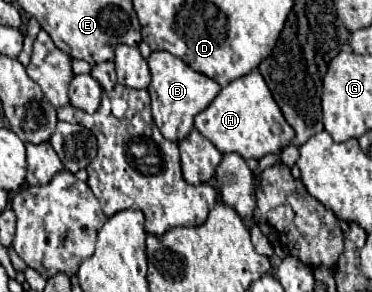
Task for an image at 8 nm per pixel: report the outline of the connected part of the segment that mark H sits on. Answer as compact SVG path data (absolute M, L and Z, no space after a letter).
M256 70L222 88L212 104L196 116L196 130L206 136L220 152L236 152L242 158L256 160L266 154L280 152L294 138L294 130L284 120L282 110L274 102L264 78Z

